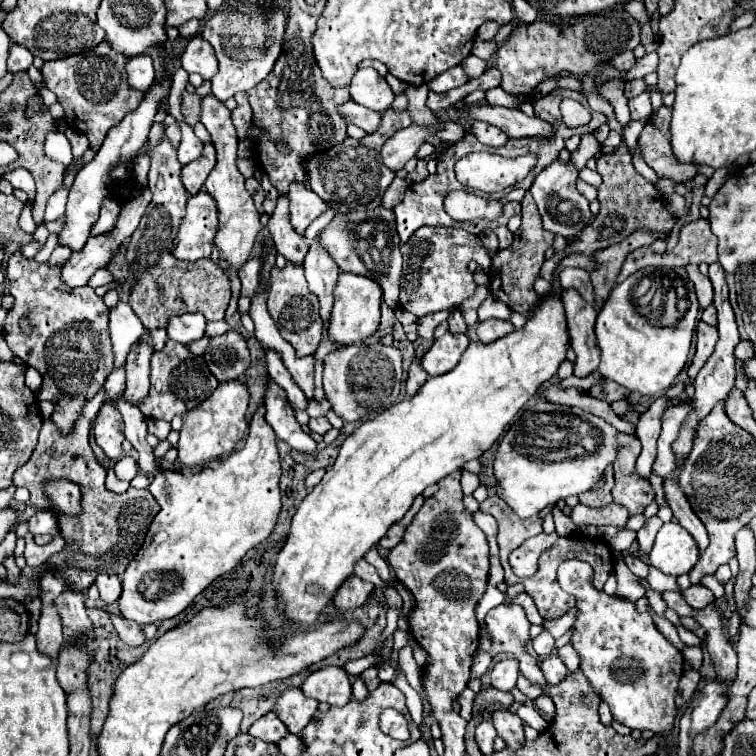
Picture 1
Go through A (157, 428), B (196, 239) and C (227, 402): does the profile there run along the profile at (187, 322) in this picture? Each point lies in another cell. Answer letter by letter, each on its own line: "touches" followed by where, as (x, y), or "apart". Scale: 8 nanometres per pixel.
A: apart
B: apart
C: apart

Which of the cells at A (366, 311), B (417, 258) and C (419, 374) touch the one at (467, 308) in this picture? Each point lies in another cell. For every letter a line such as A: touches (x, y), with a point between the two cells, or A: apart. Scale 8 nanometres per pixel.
A: apart
B: touches (468, 297)
C: apart

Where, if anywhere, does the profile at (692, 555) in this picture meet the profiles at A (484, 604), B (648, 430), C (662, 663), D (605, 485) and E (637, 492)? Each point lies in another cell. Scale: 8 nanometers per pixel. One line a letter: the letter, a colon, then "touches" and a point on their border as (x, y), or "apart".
A: apart
B: apart
C: apart
D: apart
E: apart

